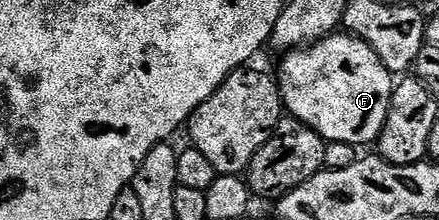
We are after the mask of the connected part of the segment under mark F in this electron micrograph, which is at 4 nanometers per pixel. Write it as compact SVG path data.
M349 34L325 36L316 44L285 53L276 71L285 111L304 122L327 142L373 145L384 130L395 77L362 40Z

